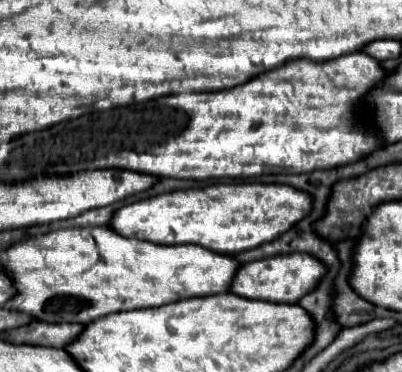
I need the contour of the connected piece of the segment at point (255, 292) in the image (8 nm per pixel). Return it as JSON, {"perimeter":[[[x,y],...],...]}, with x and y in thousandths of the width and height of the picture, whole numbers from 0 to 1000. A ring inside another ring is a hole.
{"perimeter":[[[704,683],[704,688],[679,688],[679,694],[600,710],[595,731],[585,731],[585,753],[575,753],[570,780],[619,806],[734,817],[749,796],[774,785],[784,763],[794,763],[803,737],[808,737],[808,715],[769,683]]]}

